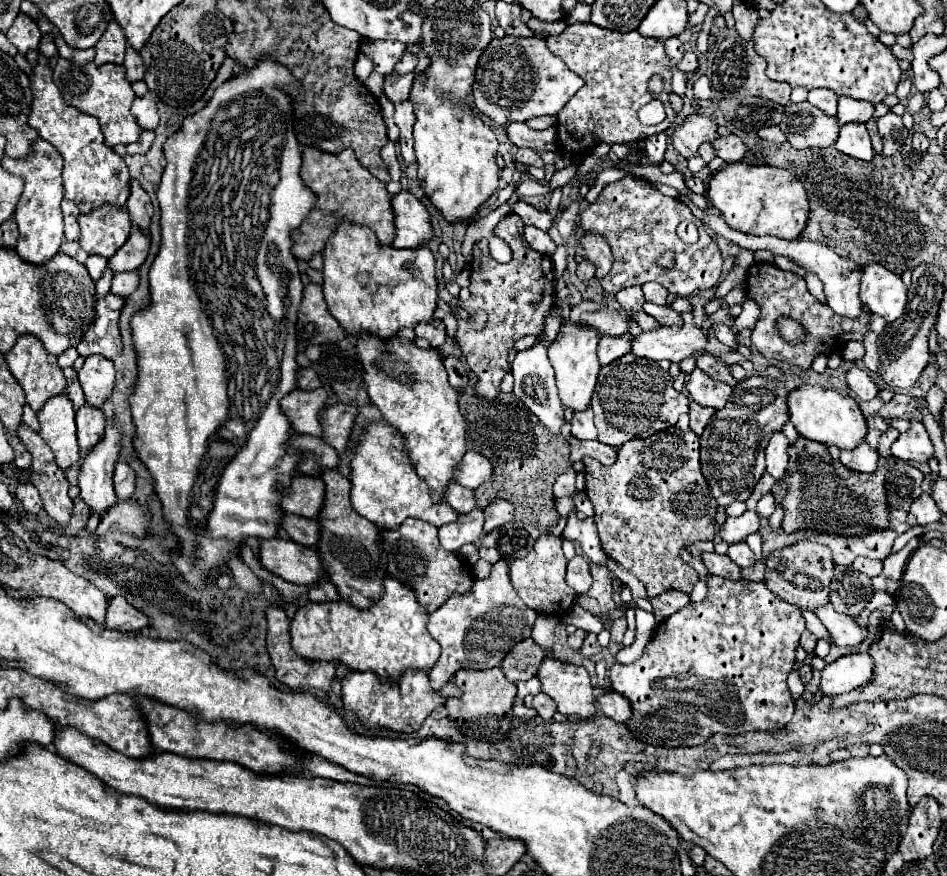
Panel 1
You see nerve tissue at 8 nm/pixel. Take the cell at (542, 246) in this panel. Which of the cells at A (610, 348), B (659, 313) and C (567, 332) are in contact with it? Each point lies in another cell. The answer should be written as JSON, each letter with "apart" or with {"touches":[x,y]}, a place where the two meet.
{"A":"apart","B":"apart","C":"apart"}

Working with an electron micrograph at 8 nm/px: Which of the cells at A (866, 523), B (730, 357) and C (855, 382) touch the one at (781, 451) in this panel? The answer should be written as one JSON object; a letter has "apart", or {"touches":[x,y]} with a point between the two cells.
{"A":{"touches":[787,463]},"B":"apart","C":"apart"}

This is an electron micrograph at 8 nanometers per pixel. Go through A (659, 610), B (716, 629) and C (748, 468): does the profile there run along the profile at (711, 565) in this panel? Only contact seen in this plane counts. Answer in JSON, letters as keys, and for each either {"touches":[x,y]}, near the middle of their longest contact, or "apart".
{"A":"apart","B":{"touches":[726,577]},"C":"apart"}

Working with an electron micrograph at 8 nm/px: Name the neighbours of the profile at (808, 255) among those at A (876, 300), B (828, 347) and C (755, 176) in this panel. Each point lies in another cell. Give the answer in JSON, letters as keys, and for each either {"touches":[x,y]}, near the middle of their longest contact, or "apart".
{"A":{"touches":[859,289]},"B":{"touches":[843,315]},"C":{"touches":[756,235]}}

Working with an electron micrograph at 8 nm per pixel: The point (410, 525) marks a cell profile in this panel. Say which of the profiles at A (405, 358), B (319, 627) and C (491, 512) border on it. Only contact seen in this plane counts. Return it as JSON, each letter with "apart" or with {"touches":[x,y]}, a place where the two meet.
{"A":"apart","B":{"touches":[411,589]},"C":"apart"}

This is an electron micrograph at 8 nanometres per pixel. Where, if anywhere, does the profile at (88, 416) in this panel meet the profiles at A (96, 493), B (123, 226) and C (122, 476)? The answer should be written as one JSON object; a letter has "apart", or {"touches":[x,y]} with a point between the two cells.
{"A":{"touches":[100,439]},"B":"apart","C":"apart"}

